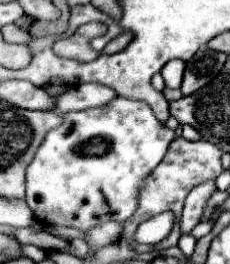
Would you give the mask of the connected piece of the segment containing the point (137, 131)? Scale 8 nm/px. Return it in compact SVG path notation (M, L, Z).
M114 98L112 102L88 108L82 112L64 114L62 126L50 130L40 144L34 160L28 166L28 176L38 192L26 192L26 202L42 224L70 226L78 230L88 230L100 222L118 220L124 222L136 210L136 194L144 178L158 166L164 158L170 142L174 140L174 130L166 128L152 112L146 102L130 98Z

